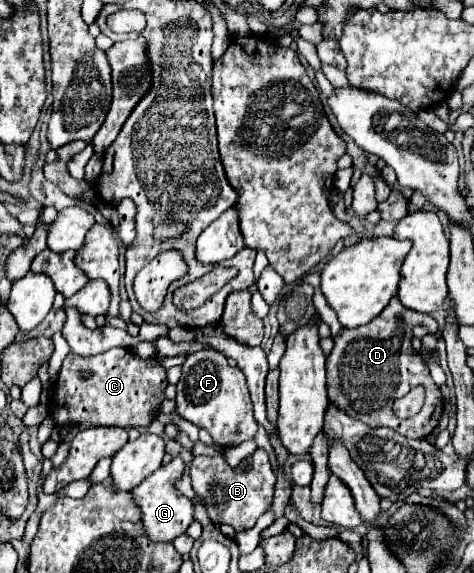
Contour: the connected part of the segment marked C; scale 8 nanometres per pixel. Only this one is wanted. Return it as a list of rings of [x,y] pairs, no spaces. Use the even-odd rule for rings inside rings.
[[[111,348],[103,354],[87,358],[73,352],[67,354],[59,376],[53,382],[49,404],[49,414],[55,426],[65,430],[57,452],[51,456],[53,466],[61,466],[67,460],[71,438],[75,438],[75,434],[81,430],[105,424],[123,428],[147,428],[157,418],[157,410],[165,400],[167,384],[167,368],[157,362],[157,356],[139,358],[131,348]],[[81,370],[89,370],[89,376],[83,378]]]

